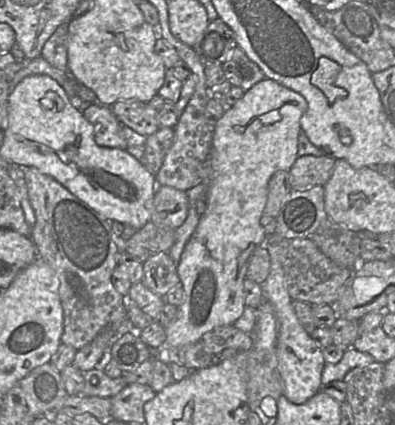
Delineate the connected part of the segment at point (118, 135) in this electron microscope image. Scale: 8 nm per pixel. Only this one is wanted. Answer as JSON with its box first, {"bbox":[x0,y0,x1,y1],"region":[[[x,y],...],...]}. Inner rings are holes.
{"bbox":[82,104,127,149],"region":[[[89,104],[83,109],[82,114],[93,126],[97,145],[127,149],[127,143],[122,135],[122,124],[113,114],[110,106]]]}

